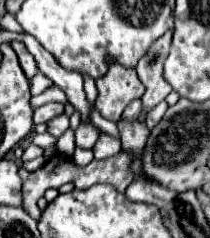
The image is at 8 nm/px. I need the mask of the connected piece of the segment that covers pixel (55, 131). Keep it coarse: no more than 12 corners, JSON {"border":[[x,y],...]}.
{"border":[[63,113],[47,123],[47,132],[59,138],[69,128]]}

